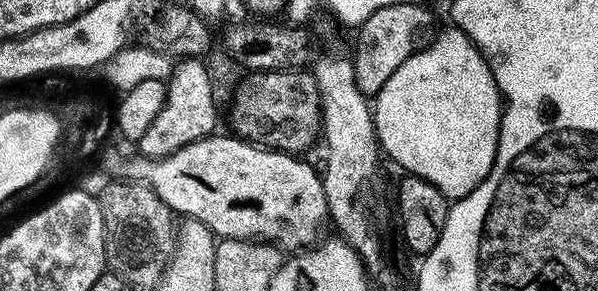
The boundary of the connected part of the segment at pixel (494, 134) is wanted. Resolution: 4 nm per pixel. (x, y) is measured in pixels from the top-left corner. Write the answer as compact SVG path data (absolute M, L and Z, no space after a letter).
M456 28L448 29L442 29L429 45L415 51L407 60L403 60L403 64L399 64L399 68L395 68L391 80L387 80L380 92L375 96L375 101L372 103L371 109L373 111L373 126L377 129L377 140L380 149L388 157L390 154L405 169L404 173L406 175L427 180L429 184L435 184L435 188L439 188L439 192L443 192L445 198L456 200L465 198L473 191L488 176L495 164L497 145L499 144L499 136L501 135L503 99L501 97L501 91L497 89L497 82L493 79L493 73L490 72L489 66L485 63L484 56L478 52L477 45L462 30Z

